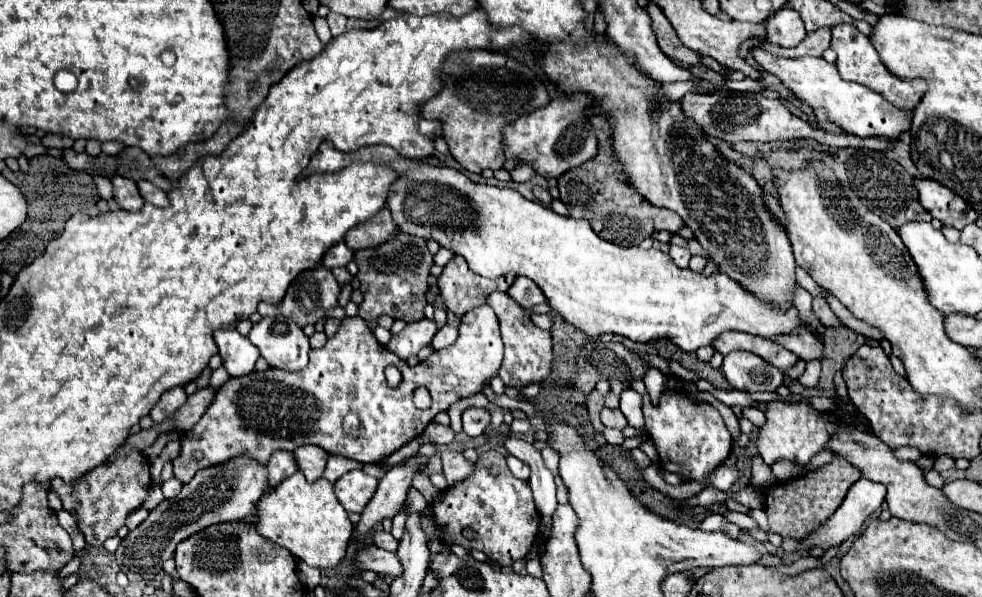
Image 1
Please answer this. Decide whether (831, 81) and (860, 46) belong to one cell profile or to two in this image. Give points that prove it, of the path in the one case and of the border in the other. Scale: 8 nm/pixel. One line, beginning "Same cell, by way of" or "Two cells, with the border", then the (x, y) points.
Two cells, with the border (835, 64), (842, 79), (860, 83), (860, 85), (880, 93), (886, 101), (895, 105), (898, 109), (907, 110), (909, 113)

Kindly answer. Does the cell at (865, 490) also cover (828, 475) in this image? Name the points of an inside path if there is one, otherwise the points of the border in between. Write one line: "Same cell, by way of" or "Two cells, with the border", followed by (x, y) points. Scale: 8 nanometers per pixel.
Two cells, with the border (828, 518), (838, 509), (848, 489), (863, 476)

